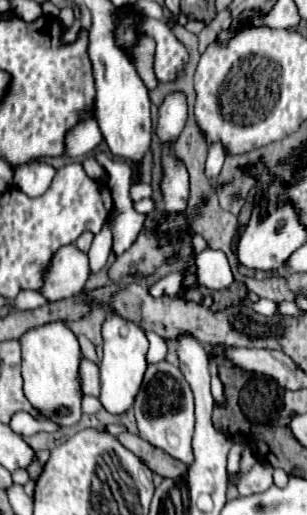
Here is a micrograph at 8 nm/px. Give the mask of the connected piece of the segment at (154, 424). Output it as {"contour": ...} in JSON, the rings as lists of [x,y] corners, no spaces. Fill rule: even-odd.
{"contour":[[[165,360],[147,366],[143,384],[135,396],[133,414],[135,414],[141,438],[165,450],[173,458],[185,464],[193,464],[193,448],[191,448],[191,438],[193,438],[193,428],[195,428],[193,394],[177,366]]]}

